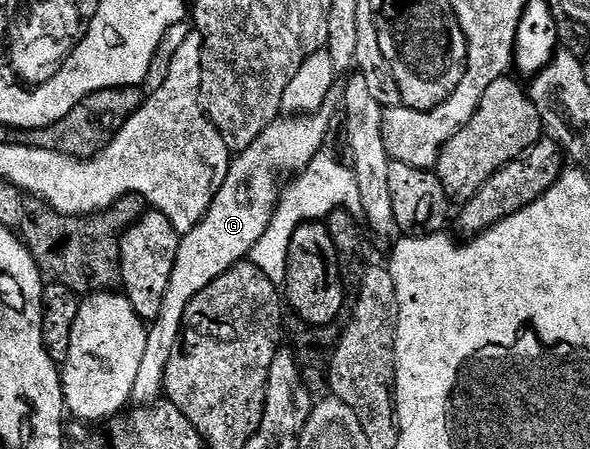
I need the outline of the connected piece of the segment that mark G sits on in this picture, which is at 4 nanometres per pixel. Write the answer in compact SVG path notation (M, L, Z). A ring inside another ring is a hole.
M325 104L313 116L279 117L278 121L268 124L268 128L264 128L264 132L260 132L260 136L247 150L239 150L233 155L228 168L228 176L224 180L220 192L216 192L208 212L202 217L200 224L196 224L196 228L181 235L176 252L176 264L172 268L172 280L168 280L168 292L164 292L160 316L154 319L148 330L144 360L140 360L140 369L134 385L133 401L135 403L139 402L143 408L146 408L157 403L163 397L164 372L168 368L168 360L172 356L172 352L178 346L184 312L188 308L188 304L192 304L194 297L200 292L204 292L204 288L208 288L208 284L212 284L212 280L224 276L224 272L231 270L237 262L249 259L251 257L250 249L261 238L267 237L268 224L272 220L274 209L278 207L280 197L278 181L281 180L282 173L293 175L295 172L303 170L325 147L322 145L325 144L326 133L330 130L330 117L334 114L331 106Z

